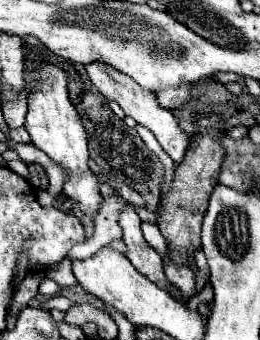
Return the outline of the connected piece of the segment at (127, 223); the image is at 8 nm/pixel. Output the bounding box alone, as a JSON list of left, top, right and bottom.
[120,206,180,302]

